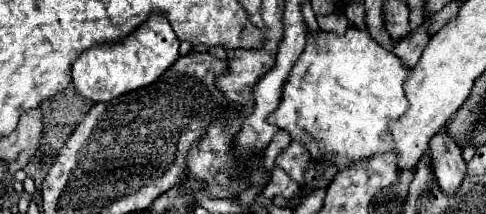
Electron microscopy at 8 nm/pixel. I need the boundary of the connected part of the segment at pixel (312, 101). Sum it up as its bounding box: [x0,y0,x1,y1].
[268,25,412,171]

